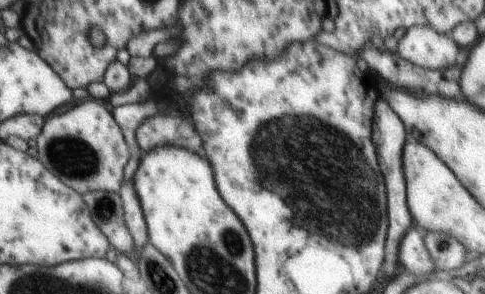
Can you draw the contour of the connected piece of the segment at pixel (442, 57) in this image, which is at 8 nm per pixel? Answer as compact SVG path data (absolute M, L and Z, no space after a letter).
M414 26L408 27L397 40L396 54L410 64L440 70L458 62L458 45L434 29Z

